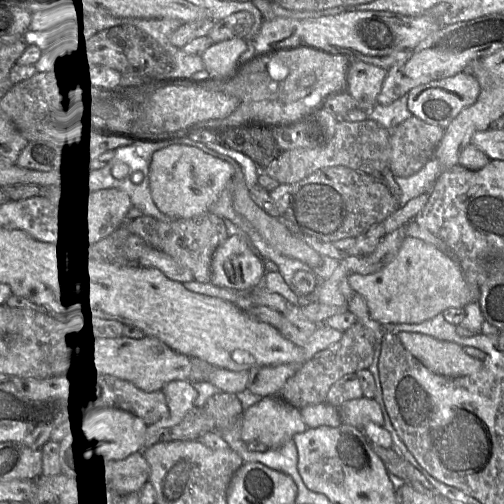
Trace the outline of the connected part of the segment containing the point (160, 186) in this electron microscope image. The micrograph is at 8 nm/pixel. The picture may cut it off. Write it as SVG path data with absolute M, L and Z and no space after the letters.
M172 145L157 151L149 170L152 198L161 212L173 219L190 219L206 212L232 180L235 168L189 145Z

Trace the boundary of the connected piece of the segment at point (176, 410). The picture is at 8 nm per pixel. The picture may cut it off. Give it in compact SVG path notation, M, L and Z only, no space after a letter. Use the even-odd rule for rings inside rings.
M189 380L172 381L164 387L170 416L157 426L174 427L181 423L187 414L194 408L198 392Z

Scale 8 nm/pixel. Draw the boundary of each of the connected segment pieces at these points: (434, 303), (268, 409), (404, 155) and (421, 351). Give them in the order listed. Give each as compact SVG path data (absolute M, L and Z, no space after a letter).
M407 236L389 264L373 274L350 274L348 281L365 299L372 318L382 324L419 324L452 307L464 308L467 314L461 328L475 334L482 331L485 318L457 261L421 239Z
M275 395L262 398L244 411L241 438L246 443L258 441L268 448L278 448L307 429L300 409Z
M411 116L390 131L389 167L396 177L410 177L434 155L446 128Z
M401 332L399 336L405 348L419 360L427 369L435 374L455 378L471 375L482 367L480 359L469 356L464 347L450 341L436 339L432 336L413 332Z

